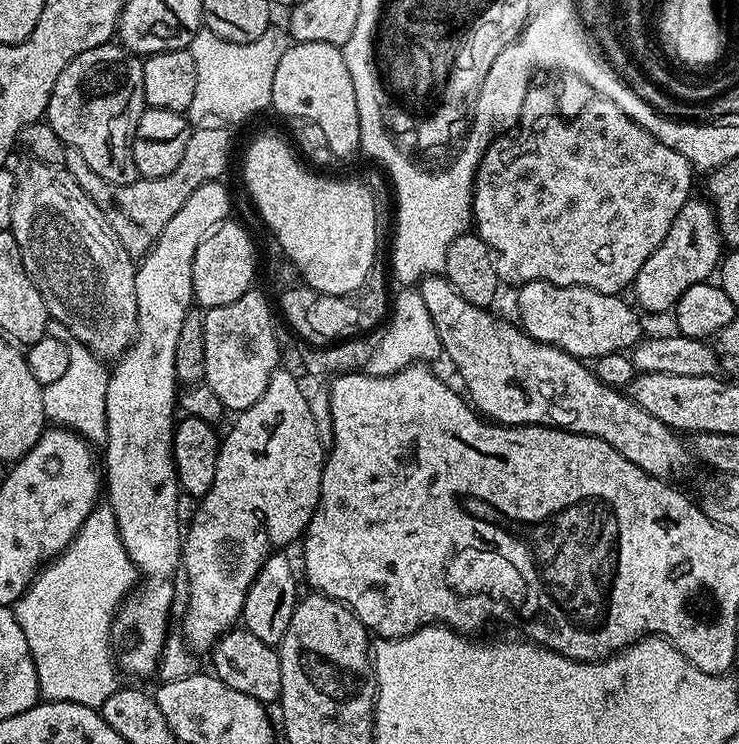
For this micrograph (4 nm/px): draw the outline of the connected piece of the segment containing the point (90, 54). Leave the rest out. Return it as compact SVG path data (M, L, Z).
M109 42L98 46L94 50L86 50L86 54L78 54L62 74L58 74L58 82L54 82L54 90L50 94L46 123L52 127L54 134L65 146L78 150L94 170L106 182L115 184L129 184L138 177L134 166L132 153L132 139L138 126L138 118L142 118L145 110L144 91L142 90L142 74L144 73L144 60L136 53L116 42Z

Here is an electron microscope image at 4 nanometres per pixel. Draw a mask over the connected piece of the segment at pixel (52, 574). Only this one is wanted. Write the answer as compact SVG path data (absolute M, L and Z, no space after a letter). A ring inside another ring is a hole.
M93 508L68 547L41 567L32 584L14 605L18 626L22 626L22 634L26 634L26 644L30 646L30 654L38 670L38 686L44 700L74 702L99 710L102 702L122 687L110 633L117 608L124 603L125 596L131 593L137 580L138 573L130 554L126 554L126 546L122 546L118 522L111 508Z

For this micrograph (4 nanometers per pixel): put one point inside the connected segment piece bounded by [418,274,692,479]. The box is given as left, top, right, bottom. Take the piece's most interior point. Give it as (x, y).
(512, 379)

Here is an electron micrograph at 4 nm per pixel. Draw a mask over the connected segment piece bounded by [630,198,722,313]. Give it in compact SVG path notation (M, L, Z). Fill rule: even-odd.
M689 198L678 210L678 218L670 222L670 230L666 230L666 238L662 238L662 246L642 262L642 270L638 270L635 280L630 285L630 292L636 295L635 303L648 312L668 312L675 309L678 298L690 290L690 286L703 284L708 276L717 271L722 260L722 241L720 229L716 226L716 213L707 199Z

